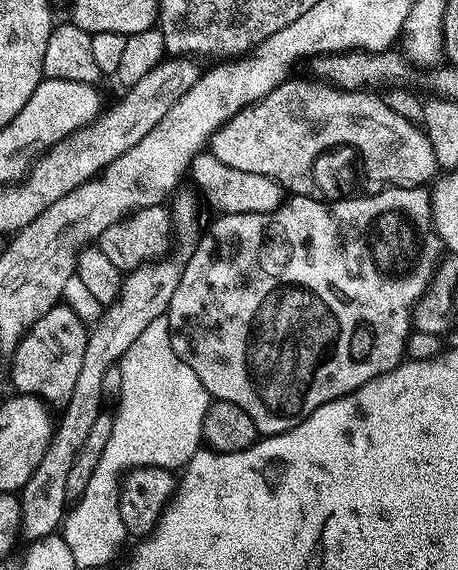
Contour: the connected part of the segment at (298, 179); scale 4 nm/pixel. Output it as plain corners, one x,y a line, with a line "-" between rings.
288,78
286,83
275,87
258,103
237,112
224,127
220,127
209,140
210,154
215,155
217,161
225,161
225,165
233,165
233,169
276,179
291,195
311,191
311,175
307,175
307,171
311,171
315,151
327,147
327,143
359,143
359,147
367,151
367,167
371,167
371,175
375,175
375,179
391,179
391,187
421,187
436,178
437,162
426,131
398,116
383,97
370,95
367,89
344,89
327,81
310,83
307,79
295,78

